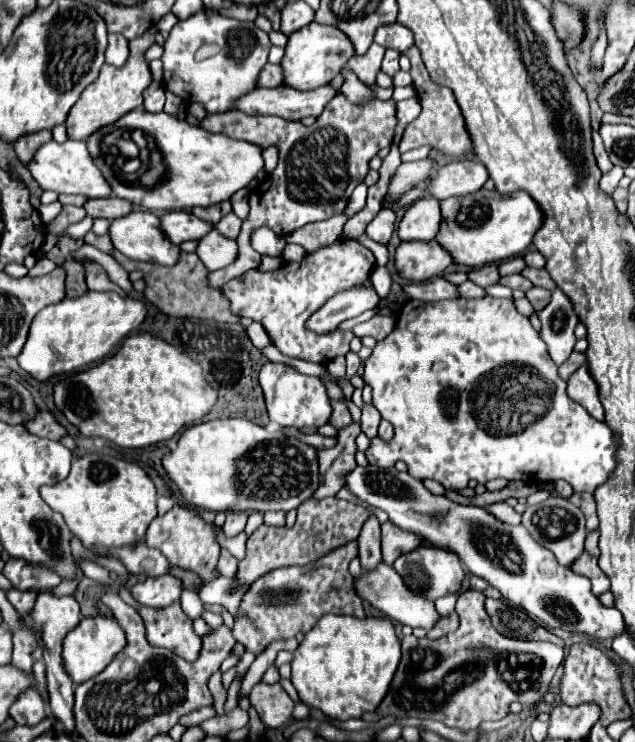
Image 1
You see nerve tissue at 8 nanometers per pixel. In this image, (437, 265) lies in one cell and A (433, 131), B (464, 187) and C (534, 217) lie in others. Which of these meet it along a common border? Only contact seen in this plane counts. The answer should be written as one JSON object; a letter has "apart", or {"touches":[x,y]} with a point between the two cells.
{"A":"apart","B":"apart","C":{"touches":[444,249]}}

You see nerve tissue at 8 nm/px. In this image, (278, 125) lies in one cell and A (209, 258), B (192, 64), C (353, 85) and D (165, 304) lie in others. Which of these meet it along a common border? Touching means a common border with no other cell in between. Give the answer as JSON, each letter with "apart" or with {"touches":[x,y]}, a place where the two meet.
{"A":{"touches":[232,261]},"B":{"touches":[220,112]},"C":{"touches":[354,100]},"D":{"touches":[208,283]}}

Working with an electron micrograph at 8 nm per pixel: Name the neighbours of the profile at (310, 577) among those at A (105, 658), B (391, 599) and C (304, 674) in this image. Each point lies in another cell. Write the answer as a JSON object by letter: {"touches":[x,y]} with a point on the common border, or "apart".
{"A":"apart","B":{"touches":[355,590]},"C":{"touches":[338,614]}}

